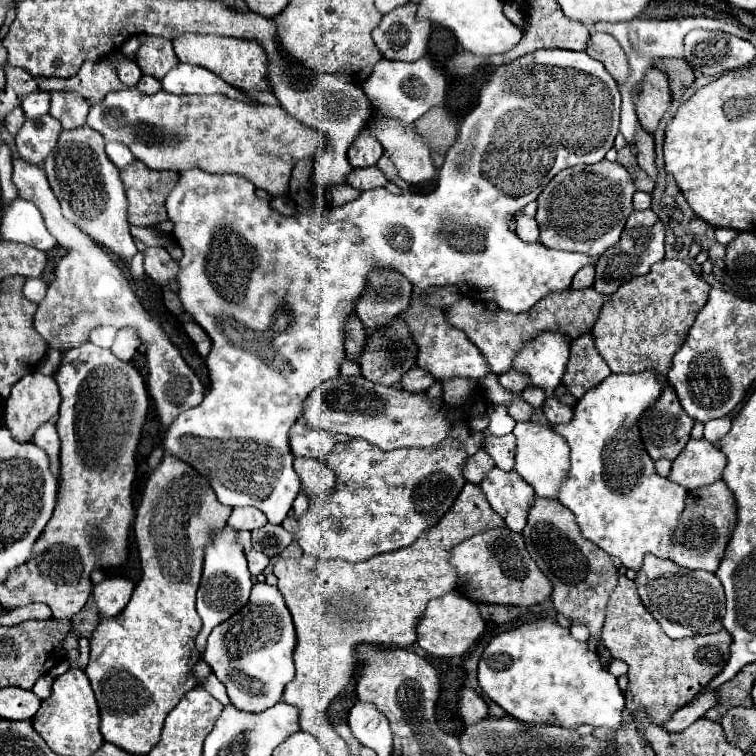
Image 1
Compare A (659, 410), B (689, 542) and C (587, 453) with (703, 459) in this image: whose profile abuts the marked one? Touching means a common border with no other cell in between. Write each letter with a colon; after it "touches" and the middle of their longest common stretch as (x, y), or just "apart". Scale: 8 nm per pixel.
A: touches (682, 449)
B: touches (705, 484)
C: touches (678, 484)

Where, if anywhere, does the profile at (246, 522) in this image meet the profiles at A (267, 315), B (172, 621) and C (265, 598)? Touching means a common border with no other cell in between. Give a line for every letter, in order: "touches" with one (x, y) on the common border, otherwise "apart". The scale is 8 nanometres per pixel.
A: touches (253, 507)
B: touches (229, 516)
C: apart

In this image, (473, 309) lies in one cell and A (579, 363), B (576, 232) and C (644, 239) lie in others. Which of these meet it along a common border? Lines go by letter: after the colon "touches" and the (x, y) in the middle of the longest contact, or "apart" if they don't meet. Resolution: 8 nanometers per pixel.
A: touches (582, 334)
B: apart
C: touches (598, 291)

